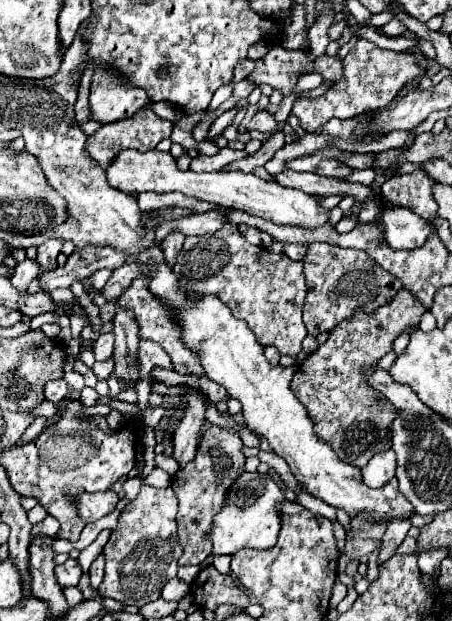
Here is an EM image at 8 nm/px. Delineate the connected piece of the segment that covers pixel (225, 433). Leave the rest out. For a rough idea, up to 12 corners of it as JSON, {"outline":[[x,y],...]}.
{"outline":[[211,424],[173,476],[183,556],[211,554],[213,516],[245,466],[235,430]]}

